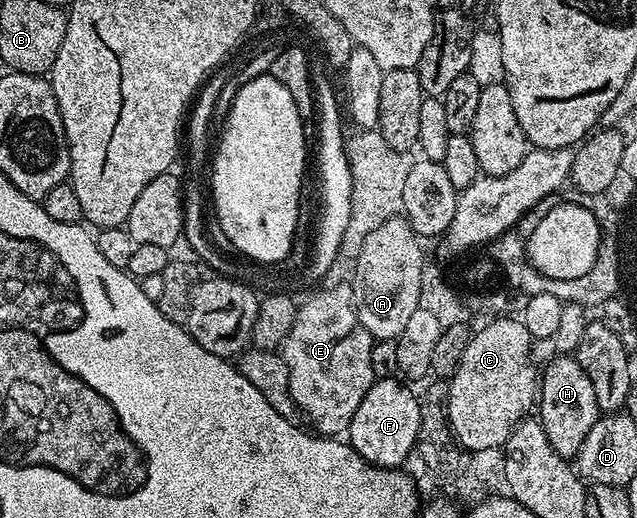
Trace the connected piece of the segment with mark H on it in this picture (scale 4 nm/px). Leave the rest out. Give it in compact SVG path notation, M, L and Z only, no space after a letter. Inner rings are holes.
M558 353L546 364L545 370L543 366L539 374L539 410L540 406L539 420L543 424L543 432L547 432L547 440L551 440L551 448L555 448L555 452L559 452L559 456L570 460L576 459L578 452L587 440L587 432L591 432L591 428L599 417L595 388L591 388L591 380L587 380L587 372L583 372L576 357Z

